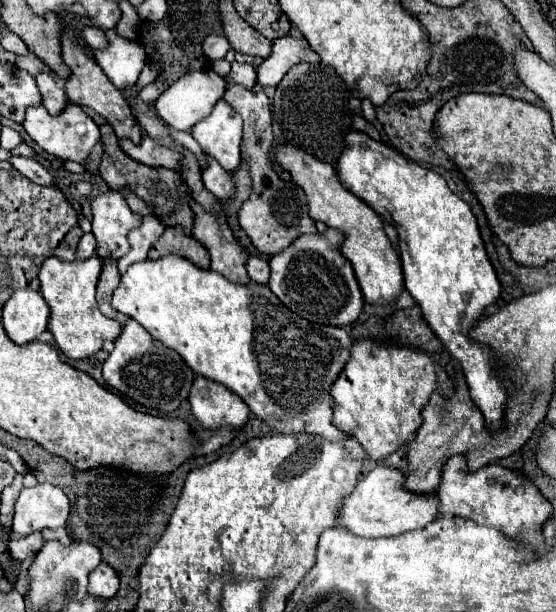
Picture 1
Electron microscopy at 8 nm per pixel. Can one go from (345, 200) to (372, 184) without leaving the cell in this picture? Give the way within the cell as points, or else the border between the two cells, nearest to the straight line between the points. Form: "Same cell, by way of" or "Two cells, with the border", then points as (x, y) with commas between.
Two cells, with the border (337, 167), (340, 182), (345, 184), (352, 194), (367, 202), (367, 205), (370, 205), (381, 216), (383, 221)

